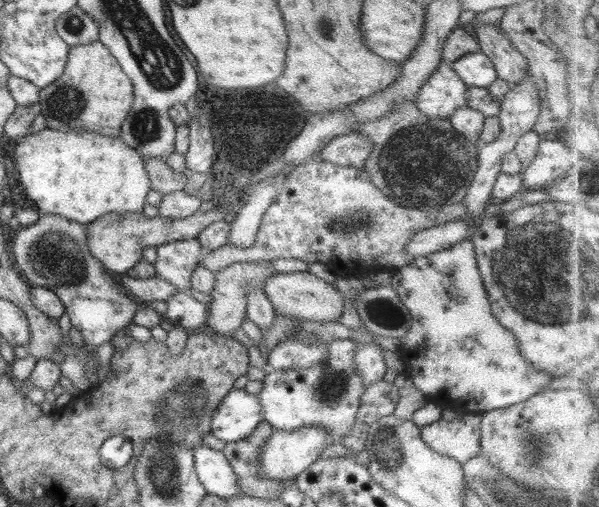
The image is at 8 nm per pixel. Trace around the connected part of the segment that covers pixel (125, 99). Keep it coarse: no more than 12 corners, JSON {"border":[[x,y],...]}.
{"border":[[105,45],[71,47],[41,89],[46,127],[119,137],[132,80]]}

